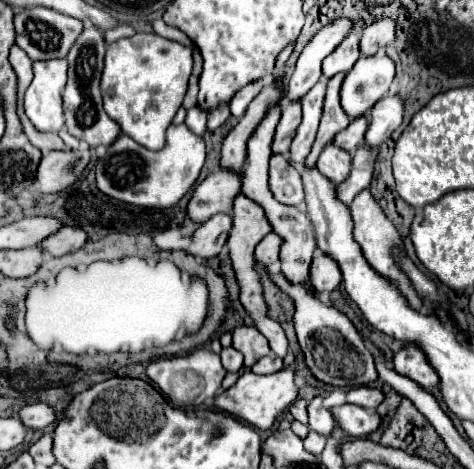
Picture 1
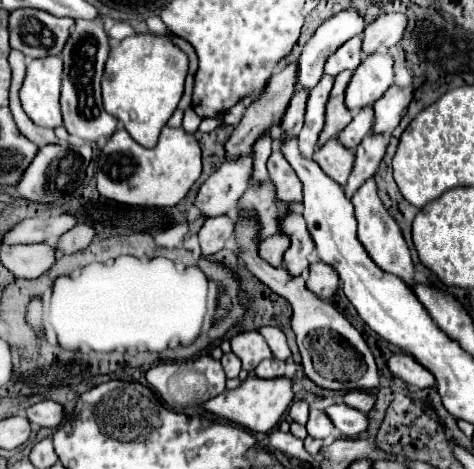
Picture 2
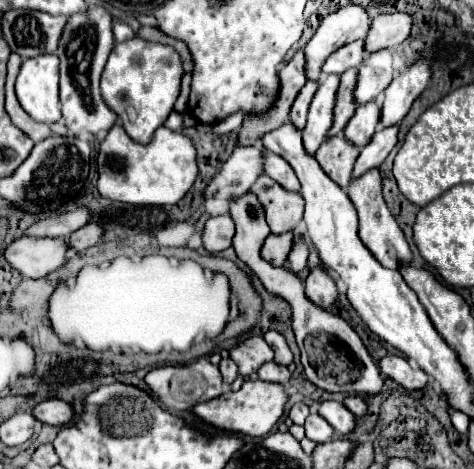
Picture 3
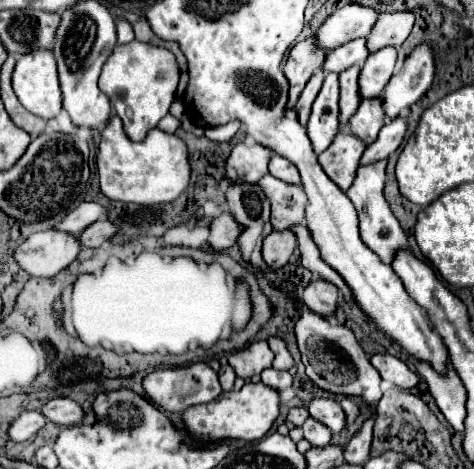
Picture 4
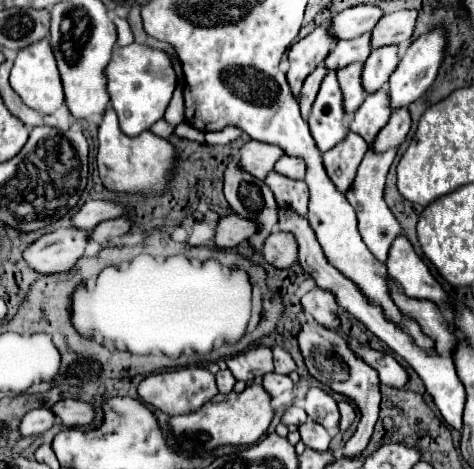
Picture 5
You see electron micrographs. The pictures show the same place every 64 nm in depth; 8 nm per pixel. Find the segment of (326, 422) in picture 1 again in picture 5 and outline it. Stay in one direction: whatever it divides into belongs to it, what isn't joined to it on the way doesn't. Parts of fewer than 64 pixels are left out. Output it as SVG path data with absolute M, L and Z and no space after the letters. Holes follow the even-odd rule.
M306 420L302 426L300 426L300 436L302 436L302 442L306 444L306 448L312 448L312 450L318 450L318 452L324 452L328 446L330 446L330 432L316 424L314 420Z

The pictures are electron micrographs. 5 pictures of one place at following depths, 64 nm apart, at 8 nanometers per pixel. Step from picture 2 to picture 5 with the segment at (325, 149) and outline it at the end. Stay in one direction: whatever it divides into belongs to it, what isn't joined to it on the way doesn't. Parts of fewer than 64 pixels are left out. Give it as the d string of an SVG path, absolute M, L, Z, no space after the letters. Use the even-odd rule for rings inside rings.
M350 132L346 136L346 140L336 144L336 148L328 150L322 156L324 158L324 168L330 176L330 180L334 182L334 186L340 192L346 192L350 188L350 184L356 176L358 164L362 162L366 150L368 150L368 144L360 136Z

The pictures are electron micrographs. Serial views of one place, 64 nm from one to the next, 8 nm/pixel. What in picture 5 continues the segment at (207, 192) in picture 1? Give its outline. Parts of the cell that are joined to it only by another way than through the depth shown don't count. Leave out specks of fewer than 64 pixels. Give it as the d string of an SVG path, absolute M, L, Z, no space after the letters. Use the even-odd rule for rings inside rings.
M250 140L240 148L240 164L244 170L248 170L250 174L254 174L256 178L264 180L266 174L270 170L274 170L276 160L280 160L284 156L284 150L276 148L274 144L264 144L264 142L256 142Z

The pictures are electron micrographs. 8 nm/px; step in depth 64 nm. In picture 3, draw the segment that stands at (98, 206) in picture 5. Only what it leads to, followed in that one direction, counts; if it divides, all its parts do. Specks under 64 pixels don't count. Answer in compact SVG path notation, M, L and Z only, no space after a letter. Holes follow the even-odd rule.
M78 206L72 212L42 220L38 224L32 224L26 234L30 236L52 236L52 238L66 238L84 224L88 224L92 218L92 212L88 212L86 206Z

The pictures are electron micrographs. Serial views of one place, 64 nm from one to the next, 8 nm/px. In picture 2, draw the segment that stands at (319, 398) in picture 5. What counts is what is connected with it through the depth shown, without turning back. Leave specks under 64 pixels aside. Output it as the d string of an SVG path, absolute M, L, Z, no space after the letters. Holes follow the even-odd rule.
M332 404L326 410L326 416L332 420L332 424L344 434L344 436L358 436L366 430L368 418L362 412L356 412L354 408L348 408L346 404Z

